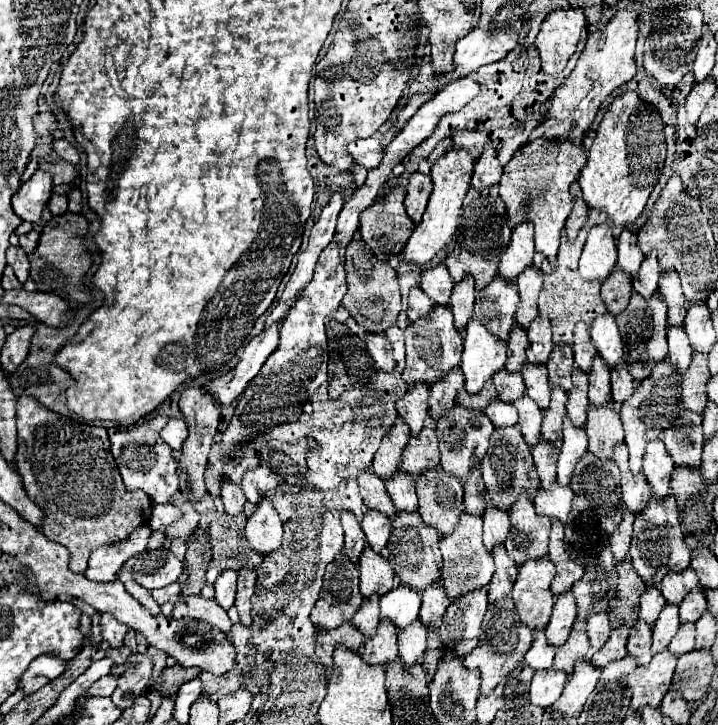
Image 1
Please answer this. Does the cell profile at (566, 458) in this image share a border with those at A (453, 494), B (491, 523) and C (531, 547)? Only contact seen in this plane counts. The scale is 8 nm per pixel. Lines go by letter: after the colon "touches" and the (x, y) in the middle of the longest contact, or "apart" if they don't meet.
A: apart
B: apart
C: apart

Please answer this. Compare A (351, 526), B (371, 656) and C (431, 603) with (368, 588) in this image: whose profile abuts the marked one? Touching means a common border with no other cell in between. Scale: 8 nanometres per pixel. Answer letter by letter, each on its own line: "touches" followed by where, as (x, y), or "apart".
A: touches (360, 554)
B: apart
C: apart

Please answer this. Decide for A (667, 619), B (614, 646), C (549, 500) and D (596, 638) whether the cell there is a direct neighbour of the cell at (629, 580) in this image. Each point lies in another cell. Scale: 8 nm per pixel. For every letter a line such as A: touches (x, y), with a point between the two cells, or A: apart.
A: apart
B: touches (620, 626)
C: apart
D: touches (609, 620)

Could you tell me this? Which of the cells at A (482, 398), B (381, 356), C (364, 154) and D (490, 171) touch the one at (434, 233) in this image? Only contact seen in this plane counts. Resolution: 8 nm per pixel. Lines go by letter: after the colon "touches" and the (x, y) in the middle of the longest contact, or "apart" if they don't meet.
A: apart
B: apart
C: apart
D: touches (472, 173)

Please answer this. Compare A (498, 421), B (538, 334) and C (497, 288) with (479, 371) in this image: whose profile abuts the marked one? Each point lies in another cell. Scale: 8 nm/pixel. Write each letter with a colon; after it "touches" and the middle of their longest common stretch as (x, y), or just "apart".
A: apart
B: apart
C: touches (489, 330)

